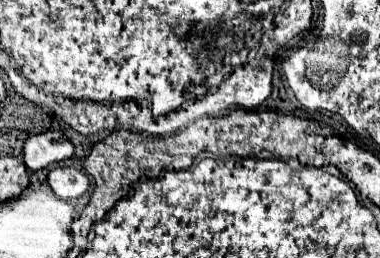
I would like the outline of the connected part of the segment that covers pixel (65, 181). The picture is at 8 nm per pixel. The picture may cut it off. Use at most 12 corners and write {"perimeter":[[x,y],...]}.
{"perimeter":[[54,168],[48,184],[64,200],[80,198],[90,188],[76,168]]}

